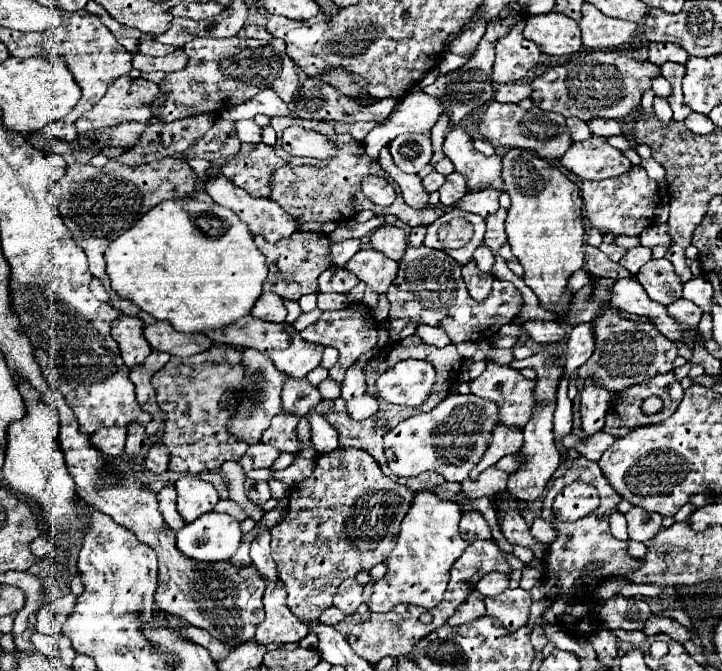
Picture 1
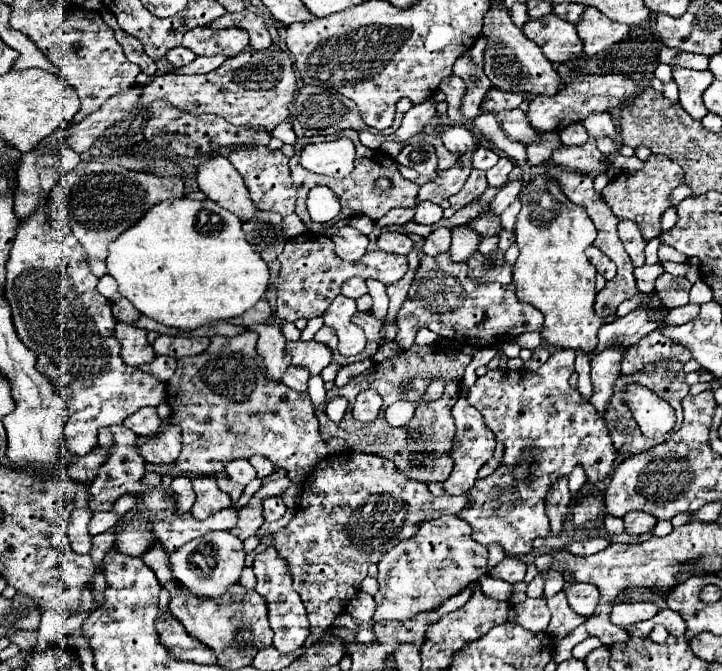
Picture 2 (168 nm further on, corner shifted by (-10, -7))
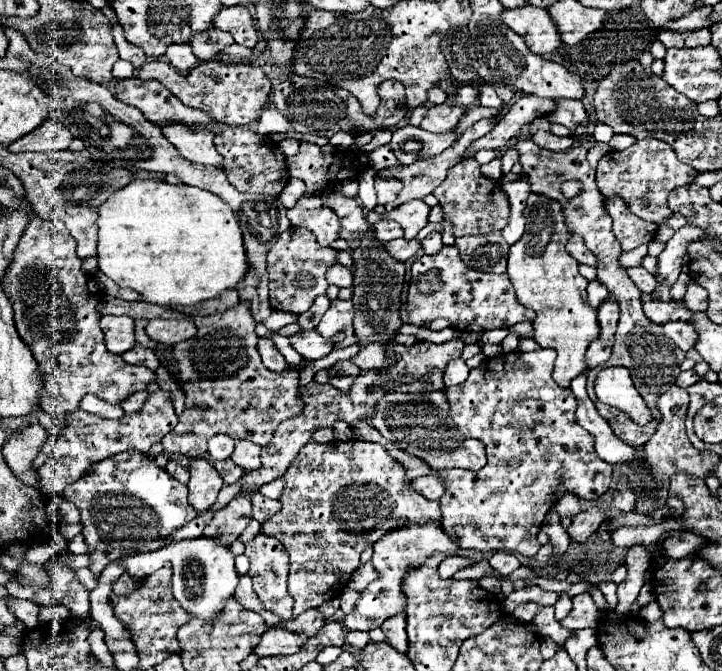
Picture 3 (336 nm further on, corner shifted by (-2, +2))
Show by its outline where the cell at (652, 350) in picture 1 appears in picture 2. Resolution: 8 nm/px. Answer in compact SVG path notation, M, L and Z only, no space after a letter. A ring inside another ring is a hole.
M654 330L648 336L644 336L638 344L626 350L626 356L622 360L622 374L634 374L636 370L648 364L654 364L658 360L668 360L668 358L688 362L692 356L690 352L686 352L686 348L682 348L682 344L674 340L666 340L662 332Z

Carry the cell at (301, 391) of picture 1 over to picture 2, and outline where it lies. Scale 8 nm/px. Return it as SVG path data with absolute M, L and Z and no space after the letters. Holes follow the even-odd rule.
M290 364L286 368L286 372L282 374L282 384L290 386L296 392L306 392L308 378L310 378L310 372L306 372L306 368L294 368L294 364Z

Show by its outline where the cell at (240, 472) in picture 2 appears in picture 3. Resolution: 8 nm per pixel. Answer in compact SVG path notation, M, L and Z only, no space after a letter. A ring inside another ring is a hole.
M216 435L208 443L208 453L210 453L212 461L226 461L226 459L230 459L232 451L234 451L234 441L228 435Z

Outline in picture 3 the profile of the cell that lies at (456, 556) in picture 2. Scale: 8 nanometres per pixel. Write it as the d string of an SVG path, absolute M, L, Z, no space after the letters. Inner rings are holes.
M426 521L424 525L418 523L408 523L396 531L388 531L380 541L374 543L374 555L372 555L372 565L378 571L378 577L360 593L360 599L356 603L356 609L352 615L346 615L346 629L356 629L356 631L370 631L380 627L388 617L406 611L406 595L402 591L402 583L410 569L416 569L422 565L428 557L432 555L458 555L462 549L458 545L458 537L450 535L444 531L440 523Z

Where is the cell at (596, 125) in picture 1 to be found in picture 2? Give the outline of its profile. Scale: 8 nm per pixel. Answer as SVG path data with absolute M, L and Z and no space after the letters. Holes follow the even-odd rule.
M590 114L586 120L582 120L582 126L586 128L586 132L592 138L598 138L598 136L610 136L610 138L614 138L618 134L616 126L614 126L614 120L610 118L610 114Z

